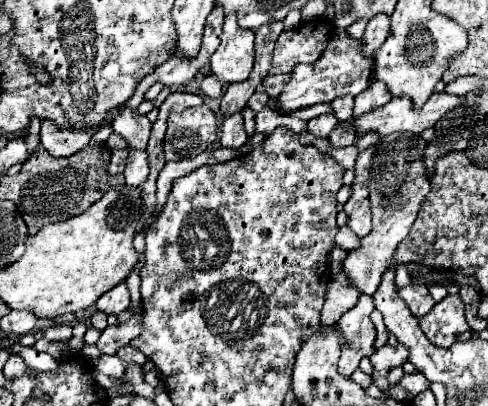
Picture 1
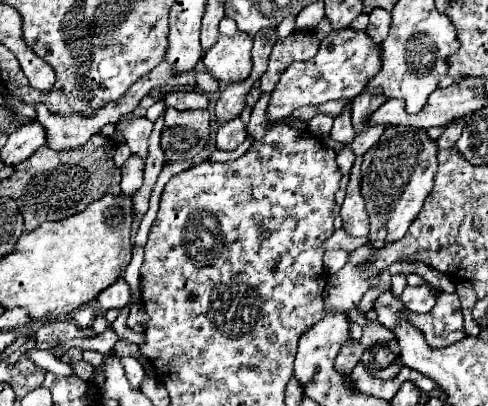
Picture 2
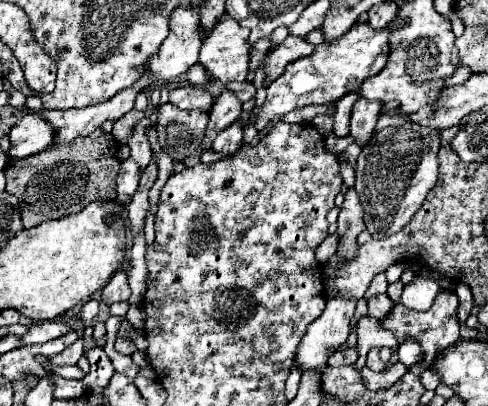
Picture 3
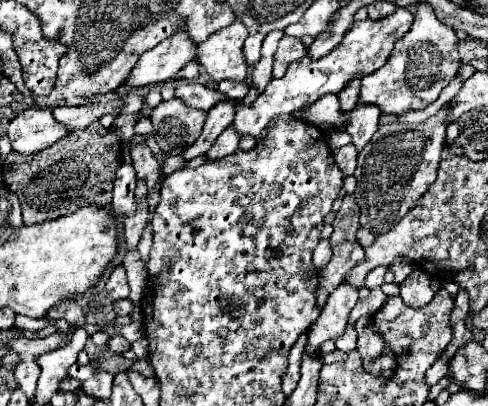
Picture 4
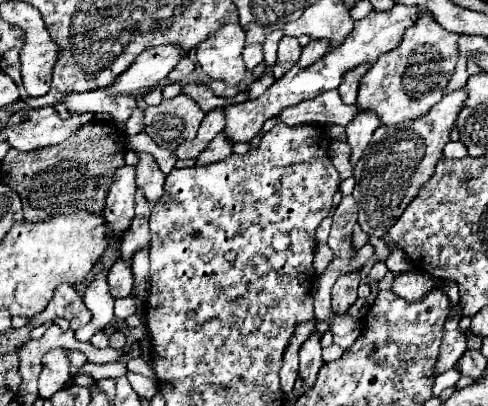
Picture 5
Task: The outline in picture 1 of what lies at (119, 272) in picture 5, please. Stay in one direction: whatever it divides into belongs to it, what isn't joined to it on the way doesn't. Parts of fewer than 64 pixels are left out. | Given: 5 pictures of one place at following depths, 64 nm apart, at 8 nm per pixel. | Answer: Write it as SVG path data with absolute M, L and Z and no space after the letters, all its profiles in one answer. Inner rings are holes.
M124 282L118 284L118 286L114 286L104 296L100 296L98 302L96 302L96 308L100 312L104 312L104 314L120 314L128 306L130 306L130 294L128 294L128 288L126 288Z

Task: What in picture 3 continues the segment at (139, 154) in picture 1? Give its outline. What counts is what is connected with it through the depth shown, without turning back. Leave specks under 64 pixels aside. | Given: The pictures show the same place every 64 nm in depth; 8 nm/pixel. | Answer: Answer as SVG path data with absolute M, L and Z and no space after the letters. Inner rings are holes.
M128 158L122 162L120 166L120 174L118 174L118 202L120 204L128 204L138 188L138 182L140 182L140 166Z

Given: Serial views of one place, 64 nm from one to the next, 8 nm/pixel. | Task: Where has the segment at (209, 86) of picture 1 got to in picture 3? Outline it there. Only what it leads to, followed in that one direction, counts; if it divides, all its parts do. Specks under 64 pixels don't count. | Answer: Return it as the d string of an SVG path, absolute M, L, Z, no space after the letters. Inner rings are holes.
M200 64L192 66L192 68L186 72L186 76L188 76L188 80L190 80L194 86L208 86L208 84L210 84L210 78L208 78L206 70L204 70Z

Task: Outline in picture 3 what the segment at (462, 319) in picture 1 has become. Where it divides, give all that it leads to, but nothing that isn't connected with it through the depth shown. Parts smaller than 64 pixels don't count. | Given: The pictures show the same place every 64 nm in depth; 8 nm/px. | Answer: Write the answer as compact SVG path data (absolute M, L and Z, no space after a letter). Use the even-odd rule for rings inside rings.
M440 290L432 308L426 312L416 312L416 310L408 310L402 304L396 304L392 308L392 312L380 322L382 328L390 330L396 334L396 338L402 342L404 338L416 338L426 354L426 364L430 364L434 360L434 356L438 352L442 352L444 348L452 346L456 340L460 340L460 322L458 322L458 296L450 290Z

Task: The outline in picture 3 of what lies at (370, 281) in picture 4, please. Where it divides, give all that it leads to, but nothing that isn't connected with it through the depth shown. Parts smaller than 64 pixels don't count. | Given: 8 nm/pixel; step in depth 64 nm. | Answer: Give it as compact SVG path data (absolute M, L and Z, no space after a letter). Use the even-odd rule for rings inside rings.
M382 272L382 274L376 274L376 276L374 276L374 280L372 280L372 284L370 284L370 288L366 290L364 298L366 298L366 300L370 300L372 296L384 294L386 290L388 290L388 280L386 280L386 274L384 274L384 272Z

